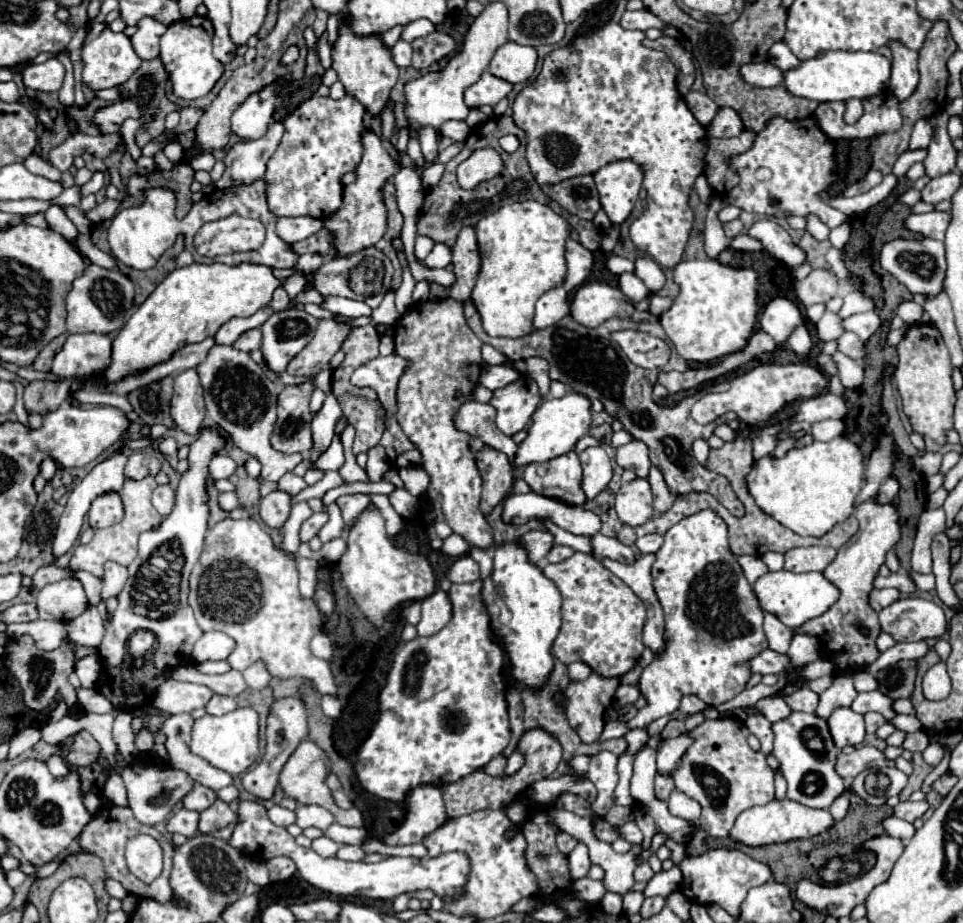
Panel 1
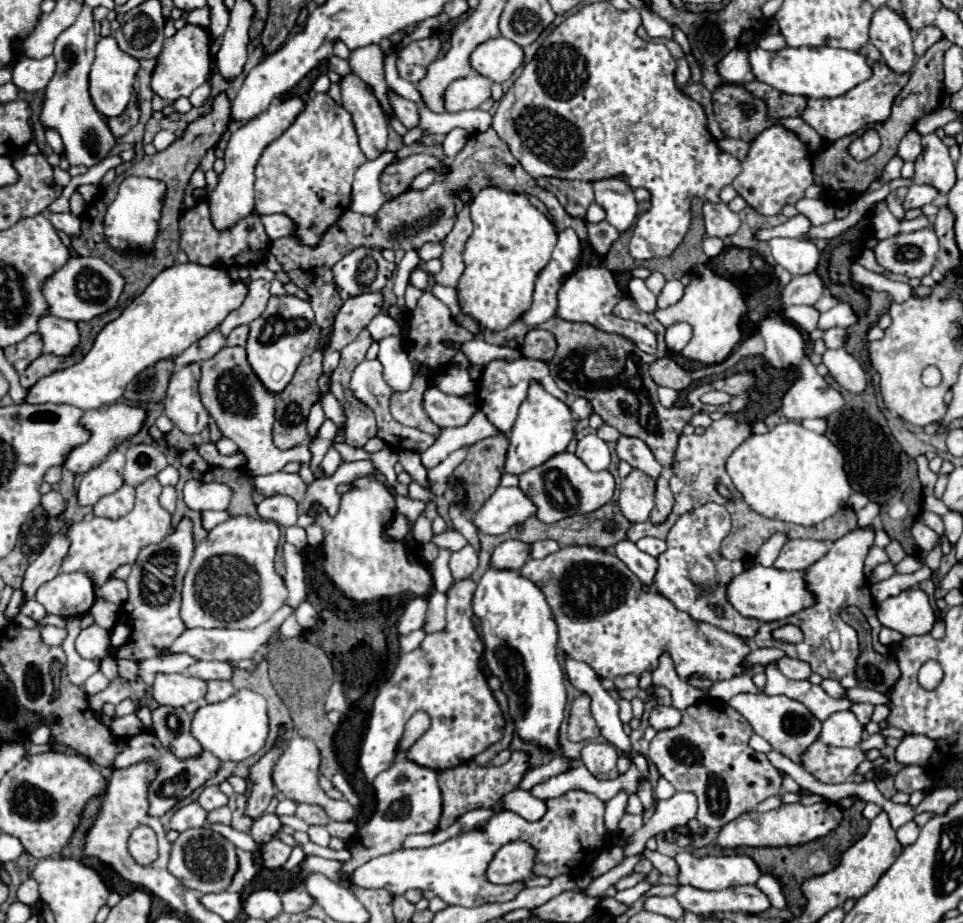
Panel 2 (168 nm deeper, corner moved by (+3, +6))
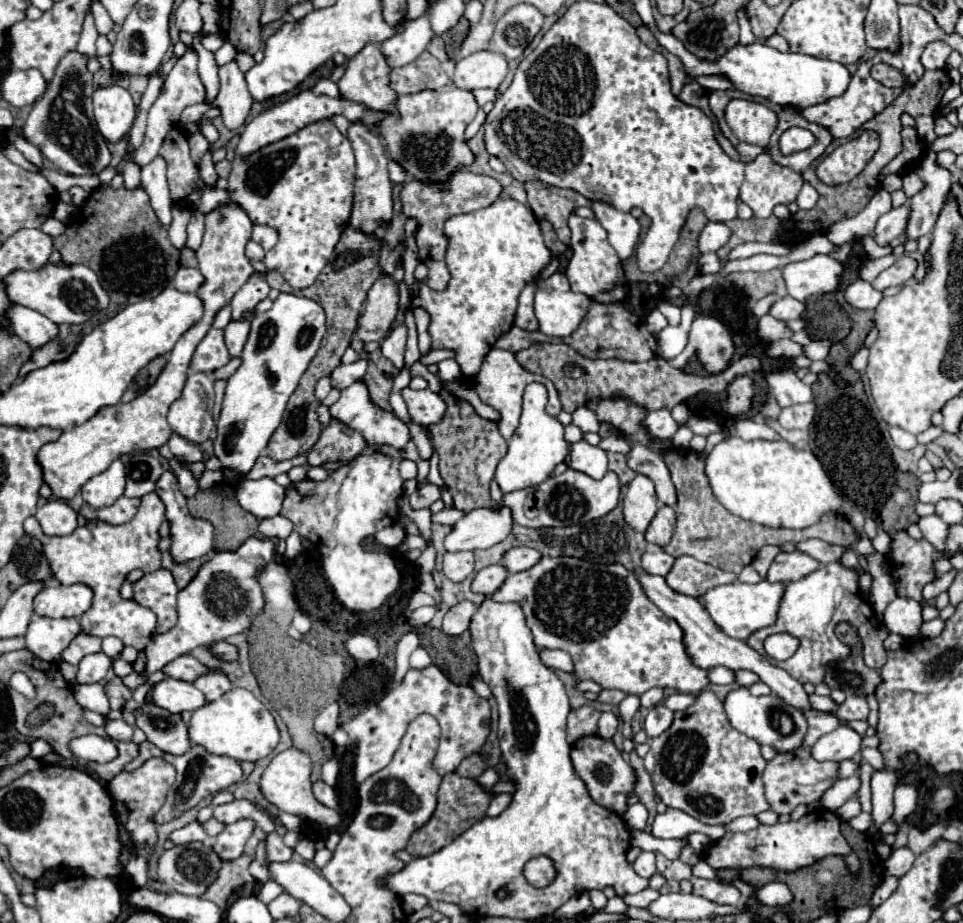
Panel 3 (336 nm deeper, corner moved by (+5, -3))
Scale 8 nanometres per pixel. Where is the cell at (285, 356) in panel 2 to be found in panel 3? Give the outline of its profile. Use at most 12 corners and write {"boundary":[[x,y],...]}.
{"boundary":[[280,294],[226,382],[214,454],[242,476],[318,352],[324,310]]}

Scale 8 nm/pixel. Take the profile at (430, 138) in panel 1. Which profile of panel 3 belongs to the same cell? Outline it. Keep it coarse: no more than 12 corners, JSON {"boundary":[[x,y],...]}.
{"boundary":[[378,44],[346,62],[340,94],[396,114],[398,96]]}

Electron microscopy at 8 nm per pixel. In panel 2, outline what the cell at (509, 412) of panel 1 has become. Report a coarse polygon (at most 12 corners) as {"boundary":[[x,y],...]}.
{"boundary":[[490,361],[478,407],[508,433],[530,381],[566,401],[544,361]]}

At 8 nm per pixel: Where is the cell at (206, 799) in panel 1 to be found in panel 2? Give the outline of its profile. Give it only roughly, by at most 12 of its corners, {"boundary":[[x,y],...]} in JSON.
{"boundary":[[204,787],[198,803],[206,811],[228,805],[218,787]]}

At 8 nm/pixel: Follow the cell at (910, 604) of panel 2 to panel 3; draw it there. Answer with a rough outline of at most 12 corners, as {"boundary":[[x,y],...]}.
{"boundary":[[894,598],[882,616],[888,632],[920,638],[922,606]]}

